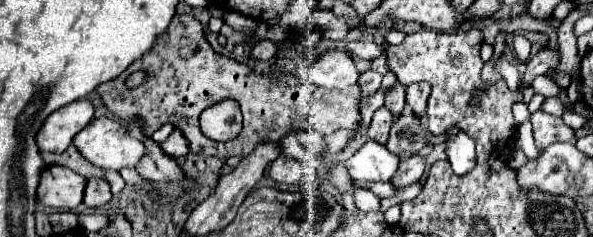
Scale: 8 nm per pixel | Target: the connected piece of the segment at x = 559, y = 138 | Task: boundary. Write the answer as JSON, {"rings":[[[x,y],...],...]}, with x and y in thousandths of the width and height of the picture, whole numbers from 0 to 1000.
{"rings":[[[912,464],[899,481],[899,565],[909,641],[936,599],[963,599],[963,608],[973,599],[970,557],[946,498],[919,481]]]}

